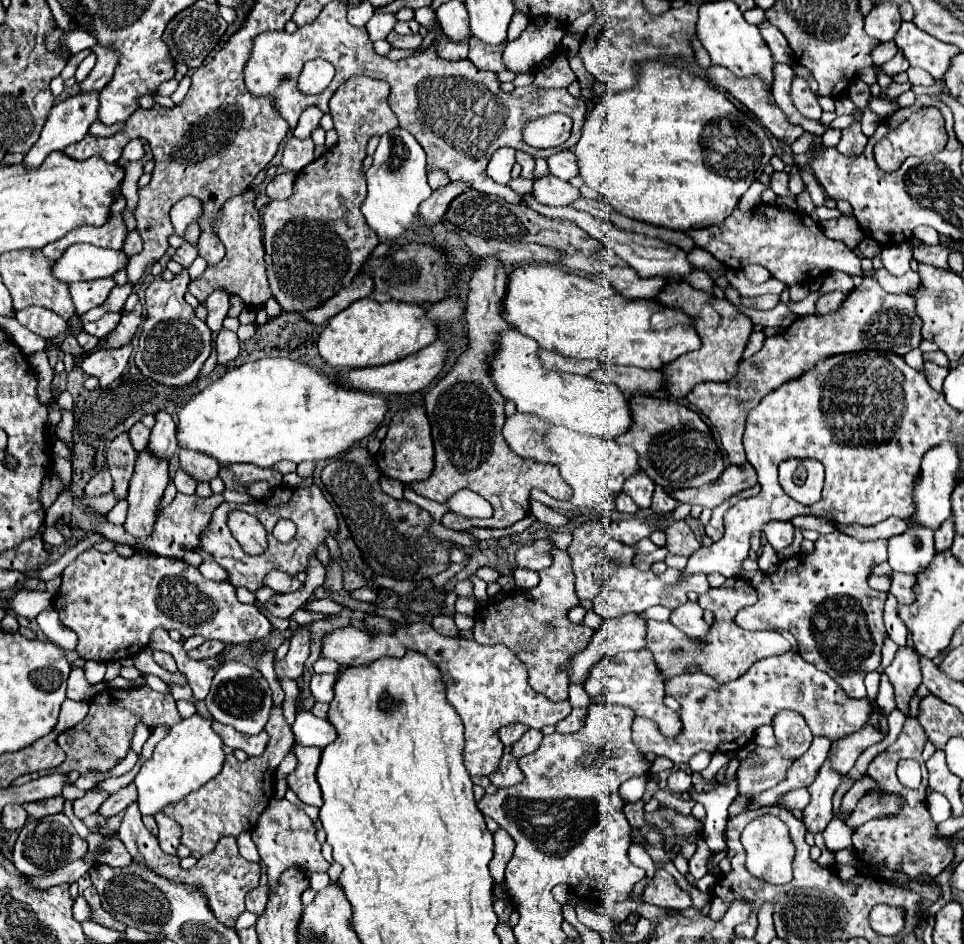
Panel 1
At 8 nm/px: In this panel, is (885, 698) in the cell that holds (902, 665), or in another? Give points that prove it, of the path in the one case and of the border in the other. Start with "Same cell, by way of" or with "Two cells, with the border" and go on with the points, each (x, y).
Two cells, with the border (884, 672), (890, 678), (892, 685), (894, 685), (897, 708)

